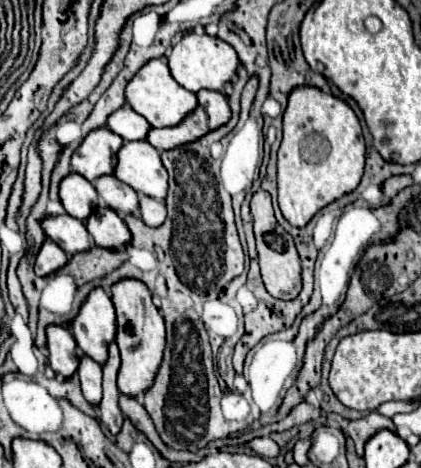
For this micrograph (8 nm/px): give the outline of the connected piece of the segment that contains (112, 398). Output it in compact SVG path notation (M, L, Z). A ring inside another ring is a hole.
M111 343L109 347L109 357L107 363L103 365L103 399L99 403L99 413L101 413L101 421L111 429L111 433L119 433L121 425L123 425L123 413L121 407L117 403L119 399L119 389L117 389L117 369L119 369L119 351L117 345Z

